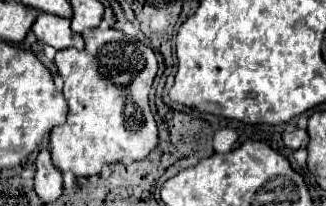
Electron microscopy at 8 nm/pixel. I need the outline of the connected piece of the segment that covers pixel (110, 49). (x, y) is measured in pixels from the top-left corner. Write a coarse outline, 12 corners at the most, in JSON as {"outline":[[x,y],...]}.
{"outline":[[120,30],[56,52],[62,172],[98,176],[158,144],[154,52]]}

